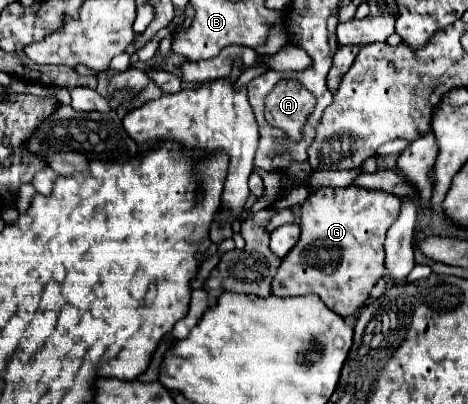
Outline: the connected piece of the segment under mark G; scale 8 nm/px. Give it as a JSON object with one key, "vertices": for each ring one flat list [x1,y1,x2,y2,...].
{"vertices":[[320,188,310,194,302,204,302,236,298,244,282,260,278,274,272,280,272,294,276,296,300,296,316,294,322,302,346,318,356,314,368,300,372,286,384,276,384,238,392,222,400,214,402,200,394,194,382,190,364,190,364,188]]}

